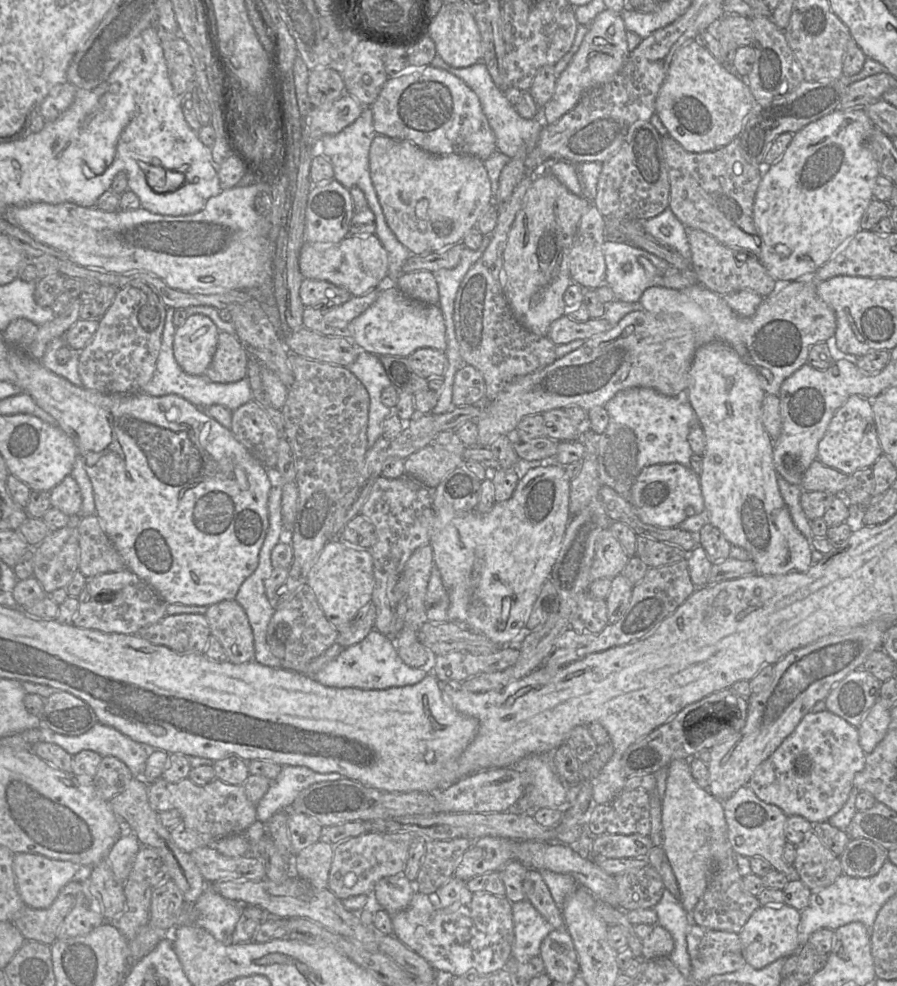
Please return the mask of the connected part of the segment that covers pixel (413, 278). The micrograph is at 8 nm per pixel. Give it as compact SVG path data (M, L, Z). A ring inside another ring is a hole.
M417 270L402 272L396 280L396 287L408 297L428 304L438 304L439 290L433 272Z

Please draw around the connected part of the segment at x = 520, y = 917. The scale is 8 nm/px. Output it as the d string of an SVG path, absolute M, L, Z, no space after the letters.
M528 899L512 904L512 916L514 941L511 956L517 963L526 963L539 956L542 941L554 928Z

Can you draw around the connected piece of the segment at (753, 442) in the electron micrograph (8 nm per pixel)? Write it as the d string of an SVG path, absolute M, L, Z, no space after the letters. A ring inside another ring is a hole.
M714 341L699 347L694 355L688 378L688 386L685 398L695 413L697 422L705 434L705 448L702 454L702 472L699 474L699 481L705 505L705 516L707 522L717 527L725 538L734 546L745 549L756 566L756 573L760 575L780 575L791 572L805 572L813 564L811 559L810 541L796 528L790 516L789 510L781 496L777 483L777 471L773 462L774 441L767 433L762 422L762 402L766 392L761 387L758 372L749 364L745 363L737 352L728 344L721 341Z

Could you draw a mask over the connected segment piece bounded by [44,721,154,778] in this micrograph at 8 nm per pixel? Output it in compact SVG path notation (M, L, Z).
M97 722L78 736L67 736L44 727L44 742L62 747L72 756L82 750L93 750L103 756L115 756L123 761L136 778L143 778L150 748L134 741L114 727Z

